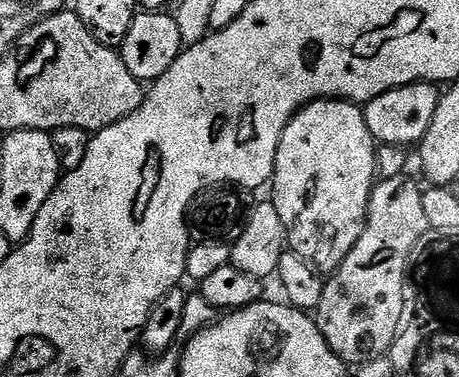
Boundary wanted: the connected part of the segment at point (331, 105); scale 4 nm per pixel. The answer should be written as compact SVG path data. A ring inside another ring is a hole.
M316 99L314 103L302 107L297 112L297 116L289 122L287 129L283 129L283 137L279 141L271 180L271 188L273 187L271 202L275 205L275 209L279 209L279 217L282 218L288 246L299 243L301 248L299 254L308 259L322 274L329 275L336 271L350 253L351 248L358 243L359 237L362 236L369 213L370 197L378 178L377 148L378 144L375 142L373 134L367 129L364 110L358 104L349 102L348 99Z

